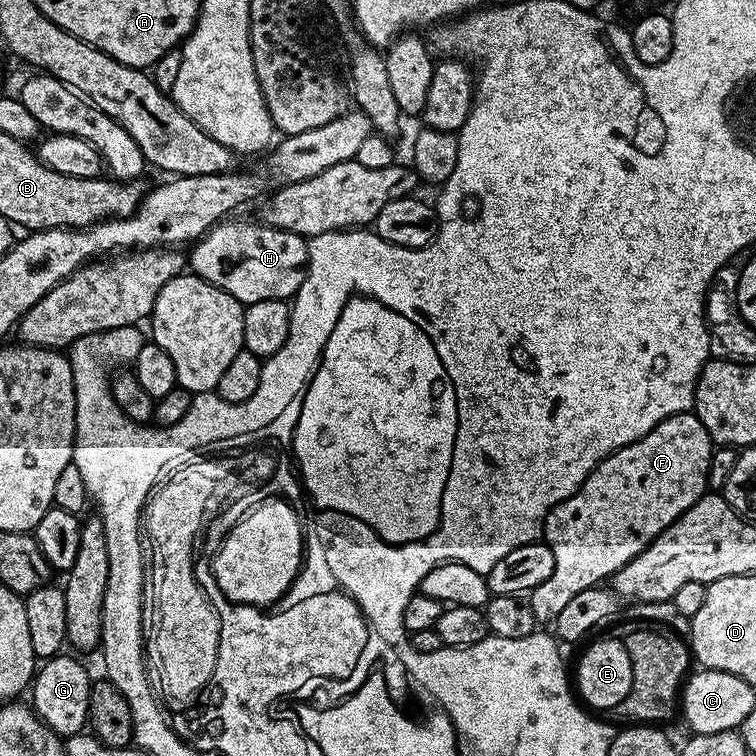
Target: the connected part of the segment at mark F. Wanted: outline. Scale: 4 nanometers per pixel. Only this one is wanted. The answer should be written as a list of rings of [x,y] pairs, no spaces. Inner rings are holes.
[[[691,411],[680,412],[658,422],[658,426],[654,426],[650,434],[638,438],[638,442],[611,452],[597,464],[573,496],[554,505],[544,519],[542,533],[543,543],[554,550],[554,574],[550,574],[550,578],[546,578],[546,582],[530,594],[537,625],[551,625],[574,594],[603,585],[618,570],[622,570],[626,562],[642,554],[649,542],[658,538],[658,534],[662,534],[662,530],[672,525],[686,509],[698,503],[708,488],[708,467],[713,451],[714,445],[706,426],[702,426],[700,419]]]

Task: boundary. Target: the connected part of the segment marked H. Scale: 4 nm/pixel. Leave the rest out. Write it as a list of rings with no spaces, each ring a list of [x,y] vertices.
[[[225,219],[191,245],[191,271],[206,282],[226,290],[226,294],[230,294],[237,302],[245,306],[267,300],[291,301],[308,273],[308,240],[293,232],[272,228],[263,222],[251,224],[248,220],[236,219]]]

